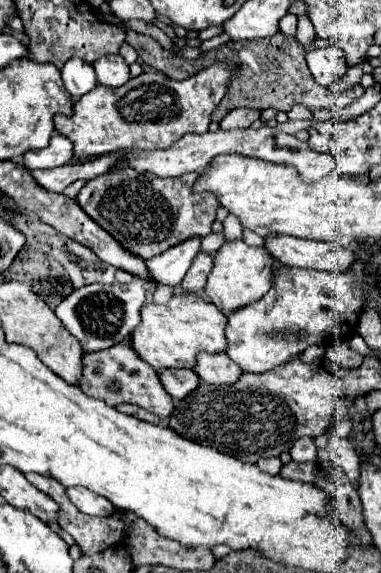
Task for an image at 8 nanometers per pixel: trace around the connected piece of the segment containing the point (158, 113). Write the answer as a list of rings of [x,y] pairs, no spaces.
[[[211,65],[185,81],[173,81],[163,73],[141,73],[117,89],[97,85],[73,103],[73,115],[55,115],[55,129],[73,141],[75,159],[87,161],[117,149],[165,149],[187,133],[207,133],[211,113],[225,97],[235,67]]]

